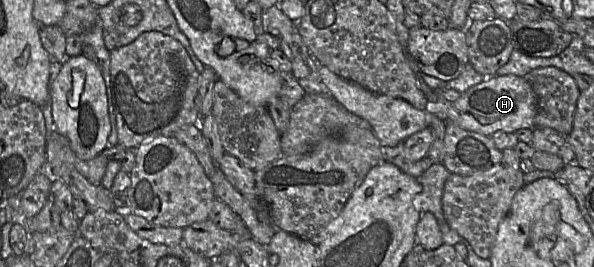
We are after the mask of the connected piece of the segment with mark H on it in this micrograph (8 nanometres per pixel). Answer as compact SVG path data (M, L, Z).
M517 75L486 77L483 82L462 93L452 105L457 113L456 124L458 126L485 136L491 136L496 131L514 133L522 128L533 130L536 127L537 98L535 92L531 84L524 77Z

